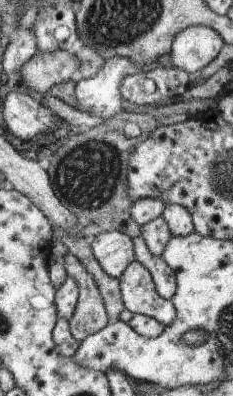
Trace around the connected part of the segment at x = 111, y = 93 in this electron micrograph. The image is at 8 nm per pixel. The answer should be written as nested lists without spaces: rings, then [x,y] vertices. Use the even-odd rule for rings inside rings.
[[[111,57],[106,60],[97,75],[89,79],[77,78],[75,108],[97,117],[111,118],[123,111],[120,93],[121,81],[136,74],[138,68],[127,57]]]

